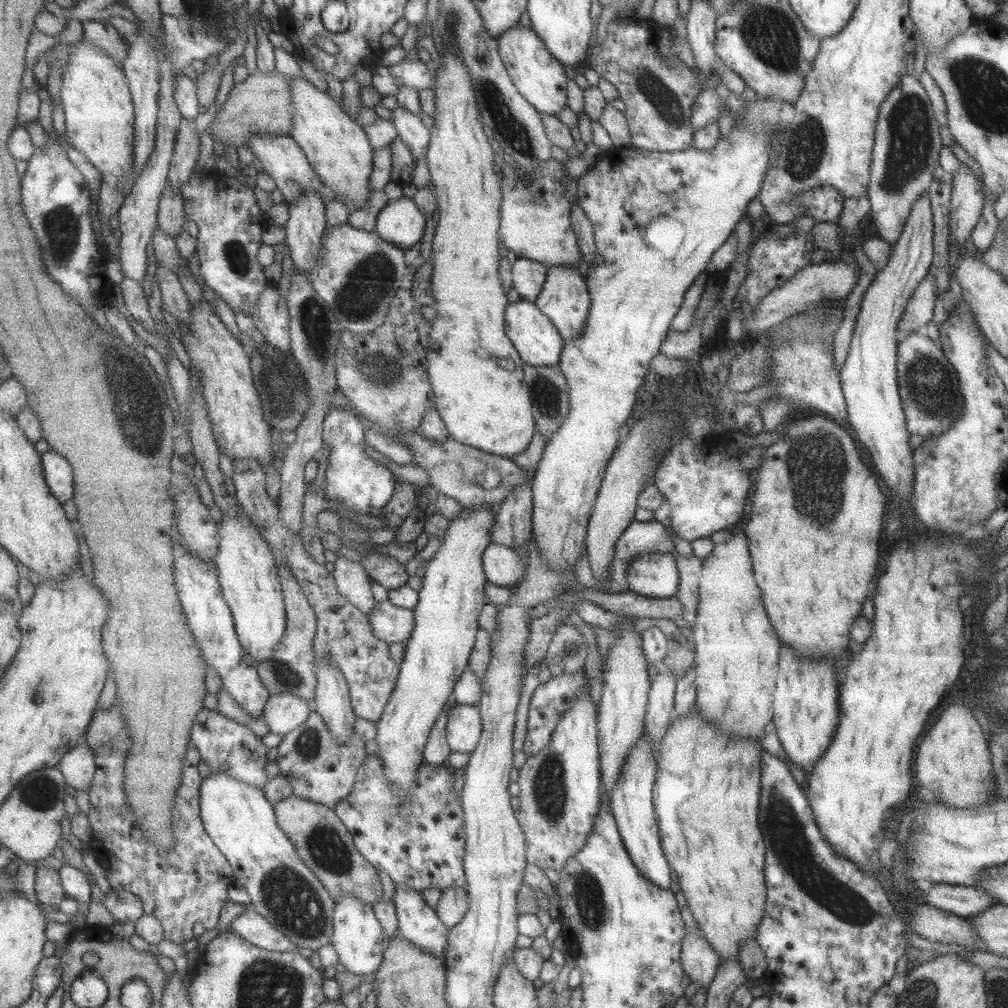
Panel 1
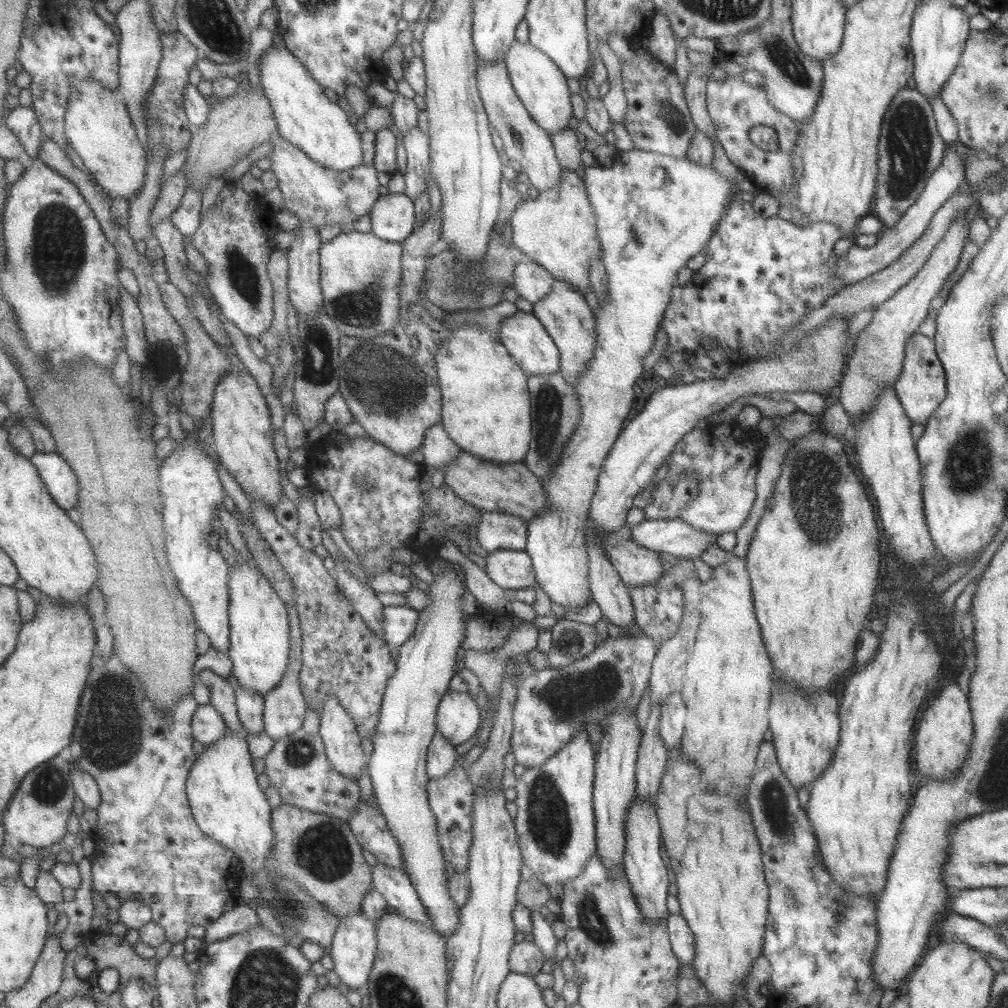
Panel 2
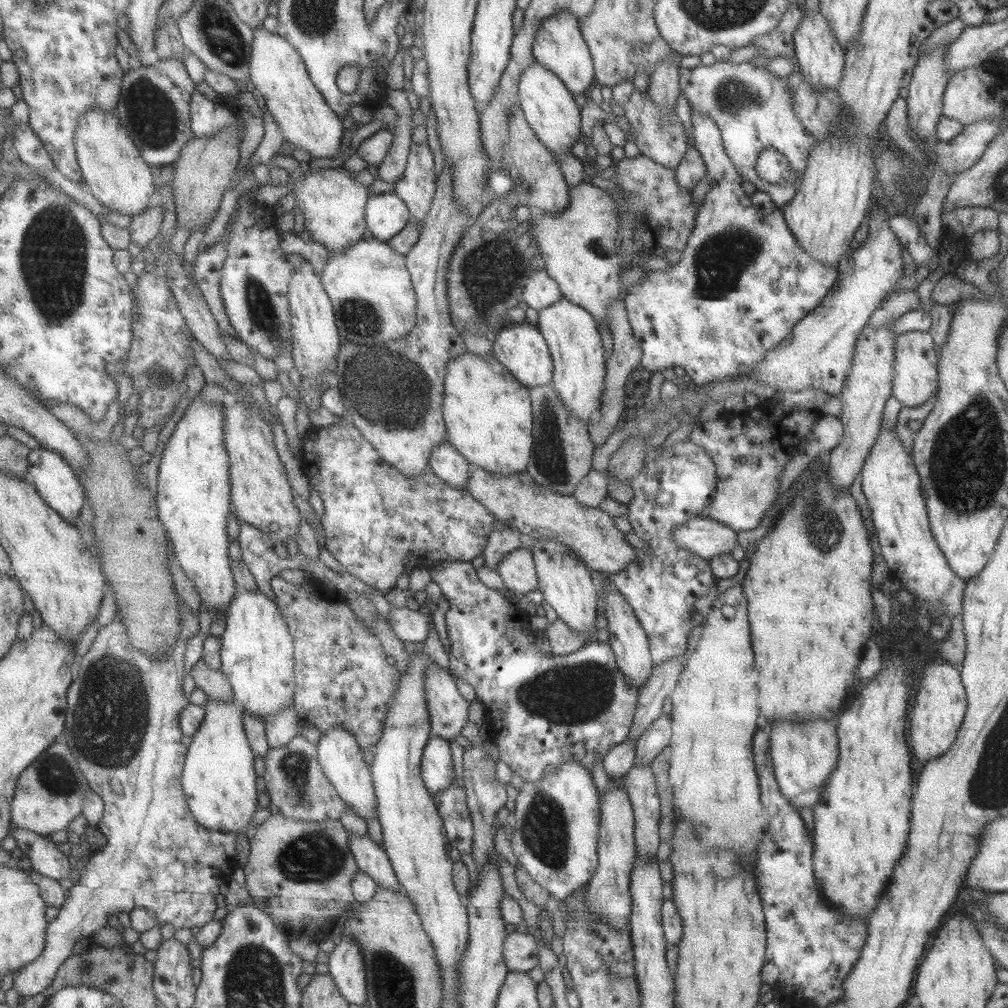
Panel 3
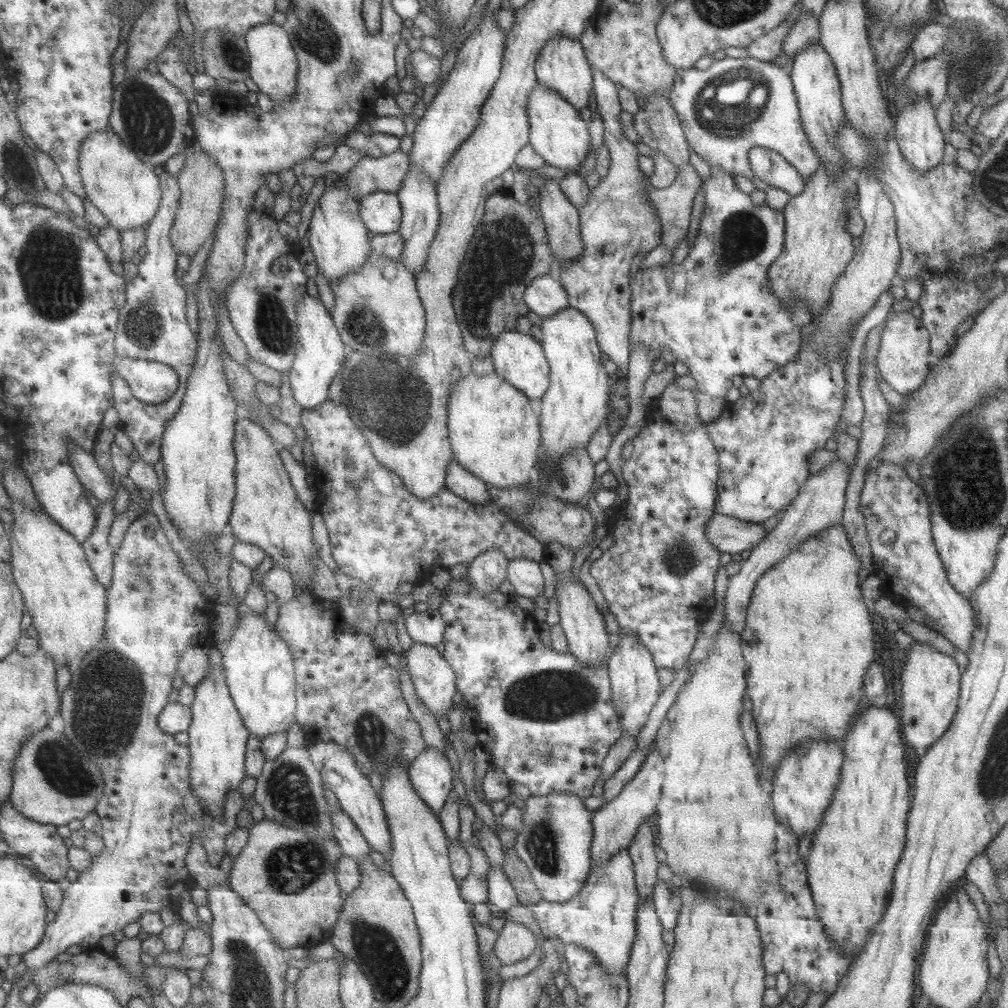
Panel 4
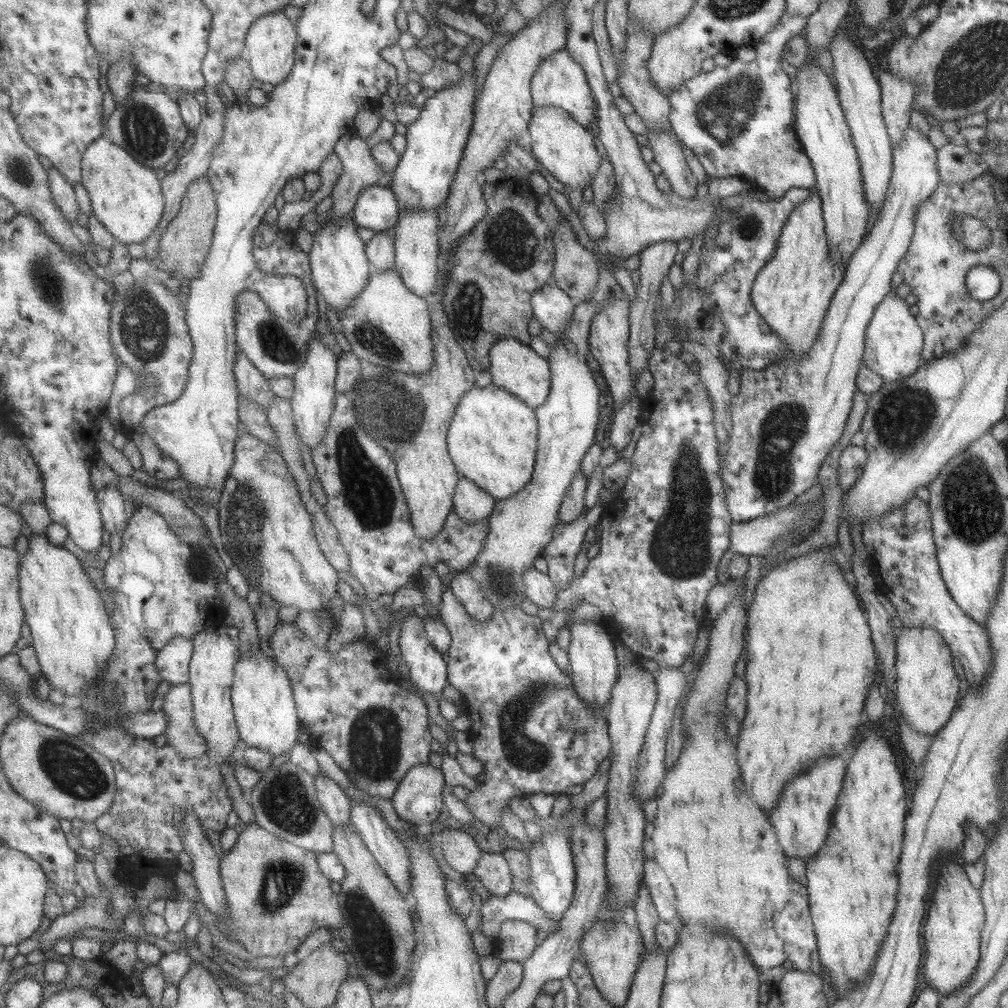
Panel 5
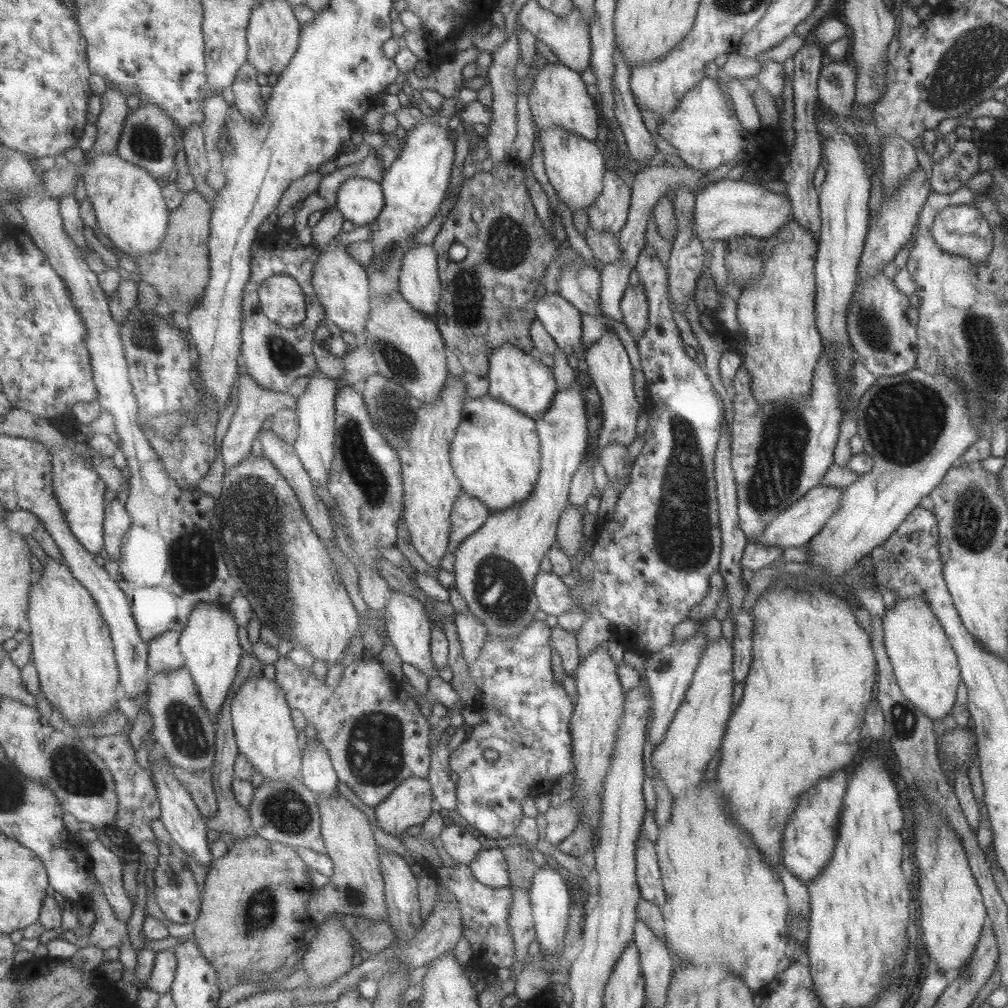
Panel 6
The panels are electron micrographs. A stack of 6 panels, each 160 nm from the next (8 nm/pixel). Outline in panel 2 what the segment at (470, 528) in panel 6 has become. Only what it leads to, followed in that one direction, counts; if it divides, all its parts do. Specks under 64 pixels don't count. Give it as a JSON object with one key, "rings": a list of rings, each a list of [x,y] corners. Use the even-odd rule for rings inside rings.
{"rings":[[[441,424],[429,426],[423,436],[420,452],[423,455],[421,463],[426,469],[446,468],[459,455],[460,449],[448,438]]]}

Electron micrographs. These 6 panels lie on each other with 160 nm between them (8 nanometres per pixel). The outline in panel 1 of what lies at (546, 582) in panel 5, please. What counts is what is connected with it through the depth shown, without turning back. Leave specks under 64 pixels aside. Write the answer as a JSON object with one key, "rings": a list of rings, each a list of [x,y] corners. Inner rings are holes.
{"rings":[[[489,543],[483,551],[482,569],[486,580],[499,587],[517,587],[525,574],[524,560],[508,546]]]}

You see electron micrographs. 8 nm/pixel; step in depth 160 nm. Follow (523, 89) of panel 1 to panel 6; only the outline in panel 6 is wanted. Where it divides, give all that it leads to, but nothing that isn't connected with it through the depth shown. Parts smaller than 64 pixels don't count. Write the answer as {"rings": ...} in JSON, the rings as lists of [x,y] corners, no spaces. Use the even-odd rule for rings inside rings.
{"rings":[[[539,128],[544,171],[549,184],[554,188],[559,200],[571,210],[589,208],[601,192],[605,158],[594,142],[589,142],[564,128]]]}

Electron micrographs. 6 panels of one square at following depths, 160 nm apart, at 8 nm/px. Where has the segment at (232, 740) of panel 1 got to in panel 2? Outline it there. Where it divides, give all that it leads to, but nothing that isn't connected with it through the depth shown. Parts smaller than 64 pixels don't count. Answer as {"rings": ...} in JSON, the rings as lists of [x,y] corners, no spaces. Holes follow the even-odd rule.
{"rings":[[[212,704],[200,705],[194,714],[192,723],[194,737],[205,747],[219,740],[229,729],[224,715]]]}

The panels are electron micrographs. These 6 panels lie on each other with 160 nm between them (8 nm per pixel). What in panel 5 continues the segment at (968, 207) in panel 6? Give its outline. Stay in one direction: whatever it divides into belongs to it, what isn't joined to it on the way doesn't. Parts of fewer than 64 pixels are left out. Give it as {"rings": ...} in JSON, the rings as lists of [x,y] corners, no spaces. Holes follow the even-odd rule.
{"rings":[[[953,215],[950,220],[950,233],[957,242],[969,250],[983,250],[990,246],[988,225],[969,215]]]}

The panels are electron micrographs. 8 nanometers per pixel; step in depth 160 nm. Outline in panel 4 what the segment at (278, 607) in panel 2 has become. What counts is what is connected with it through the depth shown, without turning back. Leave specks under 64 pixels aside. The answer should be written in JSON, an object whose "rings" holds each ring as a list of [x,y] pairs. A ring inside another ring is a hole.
{"rings":[[[247,612],[240,617],[232,639],[222,647],[228,685],[250,735],[264,741],[274,734],[289,732],[289,728],[296,722],[298,707],[296,662],[289,643],[280,637],[275,628],[269,626],[265,616]]]}

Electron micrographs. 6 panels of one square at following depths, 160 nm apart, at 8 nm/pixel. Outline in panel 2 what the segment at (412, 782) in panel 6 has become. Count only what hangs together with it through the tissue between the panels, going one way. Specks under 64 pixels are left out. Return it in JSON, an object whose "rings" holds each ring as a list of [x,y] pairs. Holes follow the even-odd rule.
{"rings":[[[438,732],[432,737],[427,752],[428,778],[446,776],[455,766],[455,746]]]}

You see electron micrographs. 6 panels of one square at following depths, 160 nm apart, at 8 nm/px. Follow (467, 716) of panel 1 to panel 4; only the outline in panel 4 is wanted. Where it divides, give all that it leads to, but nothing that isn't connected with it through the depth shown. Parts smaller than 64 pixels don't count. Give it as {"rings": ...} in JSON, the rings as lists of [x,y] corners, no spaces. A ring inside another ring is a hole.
{"rings":[[[412,643],[404,657],[415,694],[435,718],[446,715],[453,708],[451,698],[456,692],[456,677],[444,655],[434,646]]]}

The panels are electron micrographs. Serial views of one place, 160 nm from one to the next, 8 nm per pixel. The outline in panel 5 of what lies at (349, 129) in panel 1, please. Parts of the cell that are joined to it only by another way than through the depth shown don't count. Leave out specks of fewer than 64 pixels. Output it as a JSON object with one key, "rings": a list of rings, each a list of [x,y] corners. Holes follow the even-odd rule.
{"rings":[[[278,10],[258,18],[249,29],[246,38],[247,57],[256,78],[274,86],[285,82],[296,65],[296,48],[299,41],[297,24],[285,10]]]}

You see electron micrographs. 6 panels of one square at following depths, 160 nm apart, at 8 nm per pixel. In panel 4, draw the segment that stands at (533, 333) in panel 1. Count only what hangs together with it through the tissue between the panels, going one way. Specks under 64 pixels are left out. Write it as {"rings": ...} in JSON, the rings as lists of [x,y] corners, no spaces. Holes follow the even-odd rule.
{"rings":[[[516,331],[501,332],[490,351],[493,369],[497,377],[505,383],[515,387],[519,393],[525,395],[529,400],[540,399],[547,391],[549,384],[549,364],[545,359],[541,344],[529,335],[523,335]]]}

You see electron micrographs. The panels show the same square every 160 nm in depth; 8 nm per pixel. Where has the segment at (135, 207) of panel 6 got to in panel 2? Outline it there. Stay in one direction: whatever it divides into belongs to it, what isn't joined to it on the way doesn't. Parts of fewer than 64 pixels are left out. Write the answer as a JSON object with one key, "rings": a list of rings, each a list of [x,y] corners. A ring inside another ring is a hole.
{"rings":[[[88,78],[72,93],[68,105],[67,138],[84,166],[111,198],[133,200],[148,180],[147,149],[142,145],[126,102],[117,102],[115,91]]]}

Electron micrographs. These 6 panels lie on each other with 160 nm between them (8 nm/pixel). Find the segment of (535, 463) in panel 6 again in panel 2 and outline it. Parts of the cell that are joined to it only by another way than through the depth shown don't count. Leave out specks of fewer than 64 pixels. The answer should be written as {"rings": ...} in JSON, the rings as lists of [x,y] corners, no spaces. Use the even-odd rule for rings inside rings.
{"rings":[[[463,325],[449,330],[449,339],[437,350],[436,370],[441,403],[441,422],[448,438],[461,452],[489,462],[515,463],[526,458],[530,442],[530,398],[527,375],[507,355],[498,339],[477,326]]]}

